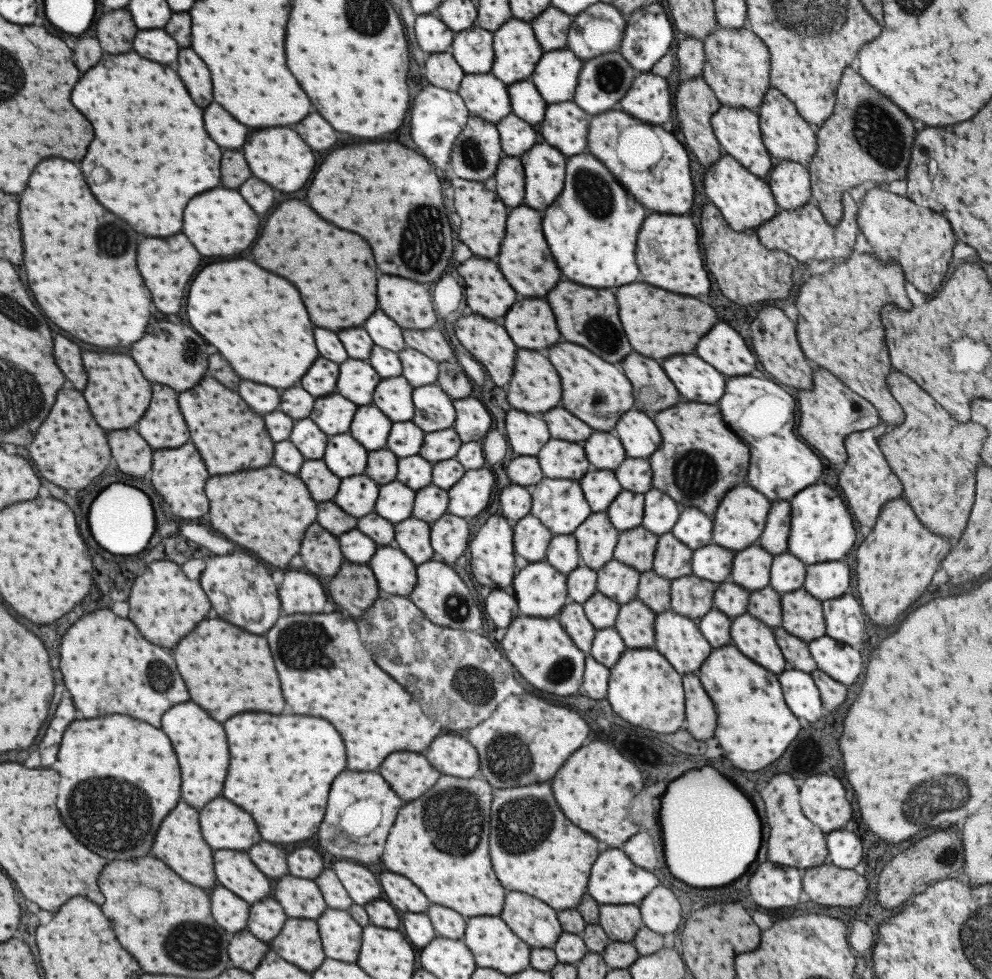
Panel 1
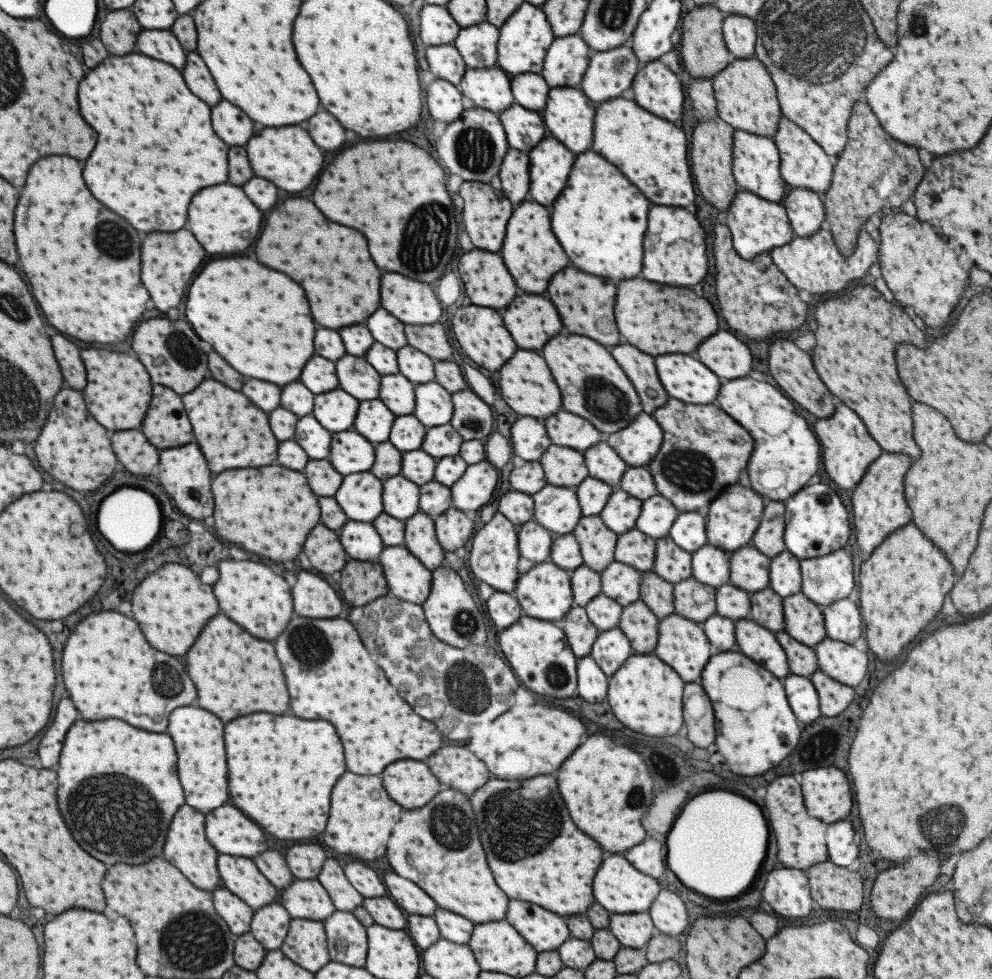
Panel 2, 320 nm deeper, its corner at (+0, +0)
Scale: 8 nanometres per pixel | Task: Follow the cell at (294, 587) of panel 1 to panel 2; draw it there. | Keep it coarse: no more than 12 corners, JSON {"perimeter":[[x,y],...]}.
{"perimeter":[[299,572],[293,610],[305,618],[335,618],[341,598],[319,576]]}

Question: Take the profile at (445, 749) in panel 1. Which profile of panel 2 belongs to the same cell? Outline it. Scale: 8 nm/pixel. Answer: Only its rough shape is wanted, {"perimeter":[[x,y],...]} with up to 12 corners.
{"perimeter":[[461,746],[439,748],[425,764],[442,787],[475,793],[491,778]]}

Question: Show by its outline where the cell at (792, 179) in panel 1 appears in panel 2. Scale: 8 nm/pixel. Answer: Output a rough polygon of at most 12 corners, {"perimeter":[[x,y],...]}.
{"perimeter":[[788,188],[781,204],[794,235],[824,227],[817,193]]}

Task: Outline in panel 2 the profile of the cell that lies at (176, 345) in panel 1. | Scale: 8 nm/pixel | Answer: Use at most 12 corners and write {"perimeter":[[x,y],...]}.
{"perimeter":[[151,318],[133,350],[177,394],[205,376],[209,344],[183,320]]}

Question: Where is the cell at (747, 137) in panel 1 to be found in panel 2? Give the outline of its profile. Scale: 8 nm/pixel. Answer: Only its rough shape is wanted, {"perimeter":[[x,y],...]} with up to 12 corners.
{"perimeter":[[744,130],[732,134],[732,175],[740,190],[780,203],[772,140]]}

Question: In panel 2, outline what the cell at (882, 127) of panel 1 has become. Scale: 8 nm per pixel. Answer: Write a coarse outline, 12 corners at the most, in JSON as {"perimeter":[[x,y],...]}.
{"perimeter":[[863,99],[821,198],[849,257],[867,218],[898,209],[924,177],[917,148]]}

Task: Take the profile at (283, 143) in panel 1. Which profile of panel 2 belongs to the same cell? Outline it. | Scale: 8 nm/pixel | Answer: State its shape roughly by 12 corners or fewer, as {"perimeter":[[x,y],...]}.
{"perimeter":[[299,126],[261,128],[245,146],[253,174],[307,188],[321,150]]}

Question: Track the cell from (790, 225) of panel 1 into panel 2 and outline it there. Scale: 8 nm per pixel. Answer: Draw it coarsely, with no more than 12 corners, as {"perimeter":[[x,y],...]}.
{"perimeter":[[827,228],[772,248],[798,290],[835,294],[878,260],[863,228],[843,256]]}

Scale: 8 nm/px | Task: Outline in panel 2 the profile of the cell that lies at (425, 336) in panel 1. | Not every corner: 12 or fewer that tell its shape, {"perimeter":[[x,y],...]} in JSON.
{"perimeter":[[441,324],[405,326],[409,346],[430,359],[449,360]]}

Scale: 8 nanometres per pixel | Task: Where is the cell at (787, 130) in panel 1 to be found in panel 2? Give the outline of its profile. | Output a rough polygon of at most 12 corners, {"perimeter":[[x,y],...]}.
{"perimeter":[[781,116],[772,138],[788,188],[823,196],[832,166],[824,150]]}

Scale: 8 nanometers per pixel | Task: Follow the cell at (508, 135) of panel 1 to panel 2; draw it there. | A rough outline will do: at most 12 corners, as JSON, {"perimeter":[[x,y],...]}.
{"perimeter":[[513,103],[498,114],[509,147],[529,152],[545,127]]}

